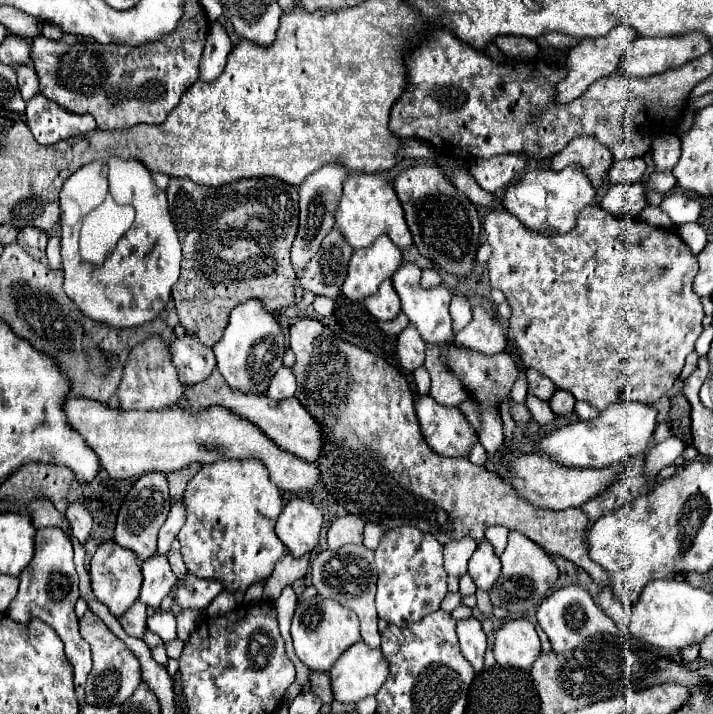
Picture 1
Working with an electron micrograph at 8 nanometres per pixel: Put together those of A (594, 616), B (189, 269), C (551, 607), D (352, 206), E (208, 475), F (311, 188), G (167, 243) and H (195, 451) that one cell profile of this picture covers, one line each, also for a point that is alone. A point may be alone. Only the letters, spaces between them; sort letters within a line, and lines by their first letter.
A C
B
D
E
F
G
H

